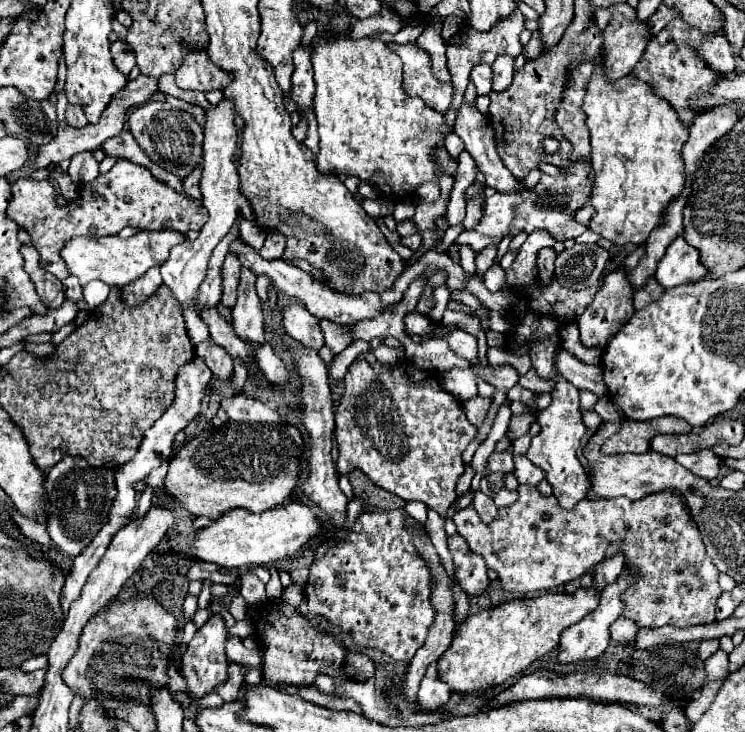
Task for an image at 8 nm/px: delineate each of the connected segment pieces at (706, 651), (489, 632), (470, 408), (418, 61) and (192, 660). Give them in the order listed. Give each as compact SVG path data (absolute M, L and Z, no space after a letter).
M713 638L713 640L703 640L699 644L699 658L709 658L713 652L719 650L719 640Z
M579 588L575 594L555 592L531 600L509 600L495 608L469 616L453 636L453 644L439 658L439 676L455 692L475 692L503 684L509 676L525 670L551 652L565 628L595 610L603 588Z
M475 396L471 400L465 402L465 414L469 418L469 422L475 426L475 428L481 428L487 414L489 414L489 408L491 408L491 398L481 398L481 396Z
M389 44L403 63L403 90L409 96L419 96L427 106L447 112L453 102L453 82L439 82L431 70L431 56L417 44Z
M213 614L203 626L201 630L195 632L193 640L187 644L187 650L183 654L183 676L187 678L187 690L191 692L191 696L197 700L209 692L213 692L213 688L221 682L227 680L227 654L225 654L225 644L229 640L229 632L225 626L225 620L219 614Z

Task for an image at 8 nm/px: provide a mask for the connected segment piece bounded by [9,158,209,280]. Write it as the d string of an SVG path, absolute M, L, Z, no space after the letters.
M119 158L107 174L101 174L93 182L79 186L77 198L59 208L53 202L41 202L39 182L33 178L21 178L11 186L13 192L9 200L9 216L29 232L31 244L41 256L39 266L55 274L59 280L69 276L65 262L61 262L61 246L71 236L113 236L127 224L141 230L189 232L201 230L209 220L209 212L203 204L197 204L185 194L177 194L171 186L157 182L157 178L153 178L145 166L137 166L125 158Z

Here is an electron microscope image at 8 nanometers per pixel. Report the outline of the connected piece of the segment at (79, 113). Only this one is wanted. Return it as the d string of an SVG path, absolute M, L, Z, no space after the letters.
M68 105L65 120L68 126L73 128L81 128L88 123L82 108L73 105Z

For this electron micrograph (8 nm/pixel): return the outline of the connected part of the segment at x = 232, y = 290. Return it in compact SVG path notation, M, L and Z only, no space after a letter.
M227 254L223 270L221 270L221 278L223 278L223 298L221 304L233 308L235 298L237 298L237 282L239 282L239 274L241 274L241 260L235 254Z

